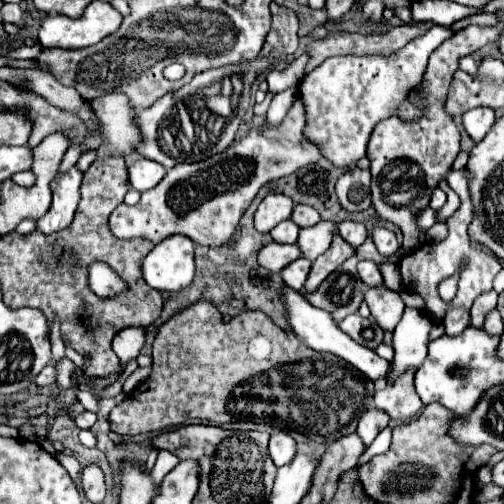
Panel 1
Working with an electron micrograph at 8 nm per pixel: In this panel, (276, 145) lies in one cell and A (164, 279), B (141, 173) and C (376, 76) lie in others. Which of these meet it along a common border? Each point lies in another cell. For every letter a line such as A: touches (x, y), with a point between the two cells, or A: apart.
A: touches (177, 233)
B: touches (155, 184)
C: touches (303, 128)

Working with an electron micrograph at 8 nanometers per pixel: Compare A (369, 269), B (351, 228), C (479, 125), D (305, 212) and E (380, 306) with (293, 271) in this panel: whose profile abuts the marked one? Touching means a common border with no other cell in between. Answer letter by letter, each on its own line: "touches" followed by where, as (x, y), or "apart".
A: apart
B: apart
C: apart
D: apart
E: apart

